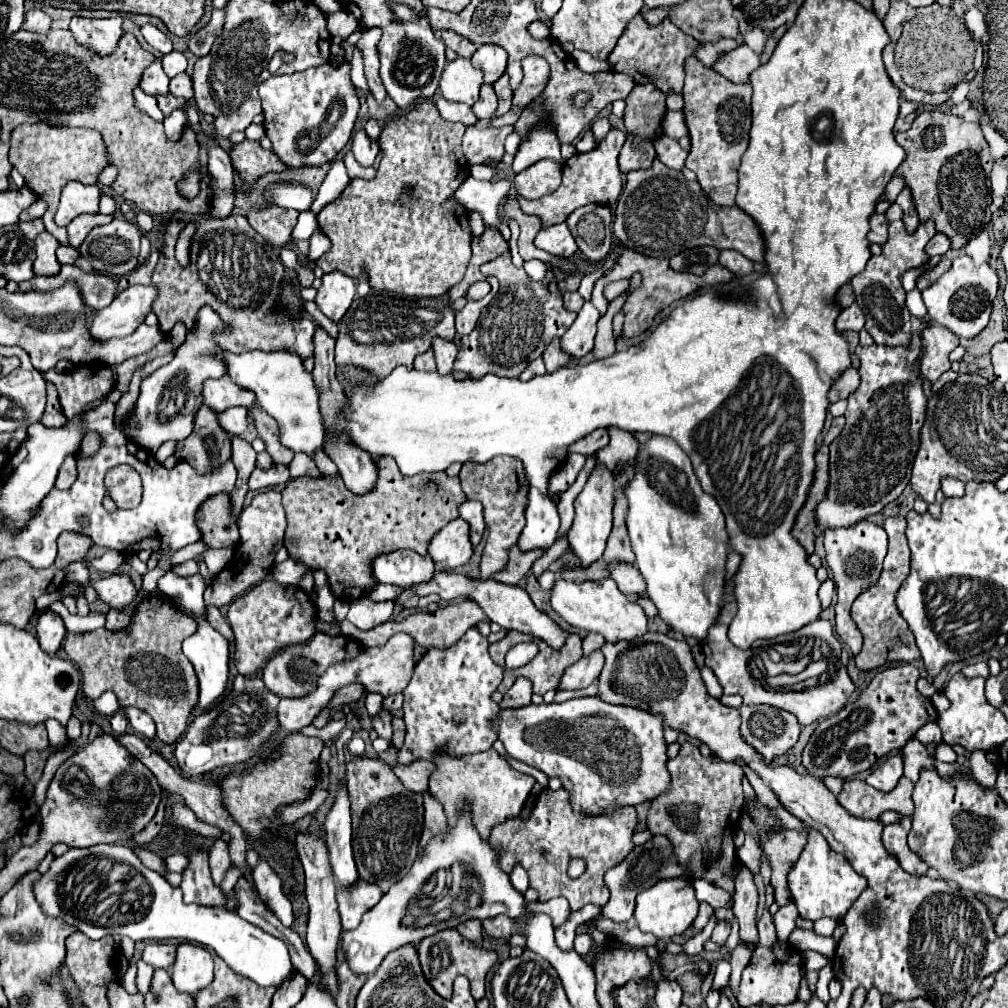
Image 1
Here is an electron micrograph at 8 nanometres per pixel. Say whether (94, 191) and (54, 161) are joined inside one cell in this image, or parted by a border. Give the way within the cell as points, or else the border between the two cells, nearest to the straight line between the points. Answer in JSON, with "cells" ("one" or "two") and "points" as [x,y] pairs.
{"cells":"two","points":[[67,227],[60,227],[54,222],[54,216],[56,215],[64,186],[71,181],[80,181],[87,185],[99,185]]}

